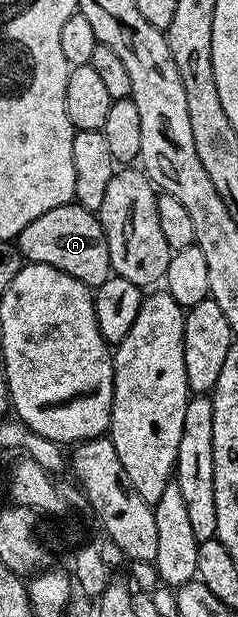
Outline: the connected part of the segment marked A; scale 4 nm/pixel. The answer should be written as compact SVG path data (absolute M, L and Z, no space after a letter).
M77 201L65 203L56 209L48 209L48 213L44 213L44 217L36 217L36 221L32 221L32 225L24 225L16 242L18 252L22 254L26 263L52 265L56 269L76 277L81 283L87 284L91 288L97 289L100 285L104 285L104 281L108 281L112 274L108 257L108 241L102 223L95 212L84 209Z

